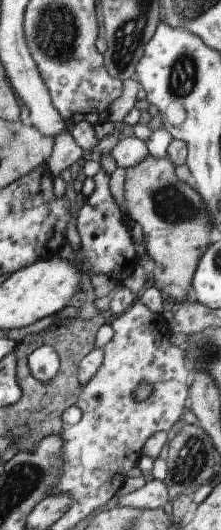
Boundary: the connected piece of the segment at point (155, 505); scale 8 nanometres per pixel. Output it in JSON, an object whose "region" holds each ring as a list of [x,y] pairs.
{"region":[[[151,479],[131,493],[123,495],[117,506],[135,507],[135,509],[162,509],[168,501],[167,488],[163,481]]]}

